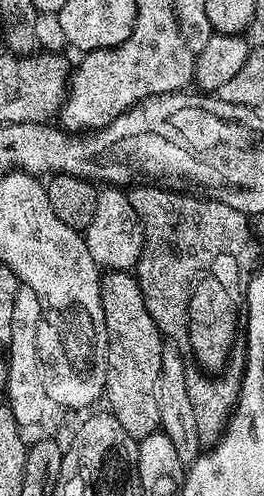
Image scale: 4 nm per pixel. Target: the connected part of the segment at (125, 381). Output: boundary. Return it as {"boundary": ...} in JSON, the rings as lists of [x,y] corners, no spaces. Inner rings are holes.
{"boundary":[[[112,270],[104,273],[101,278],[101,289],[103,292],[103,311],[105,312],[105,320],[107,321],[107,388],[105,391],[105,402],[108,402],[109,412],[121,423],[121,428],[125,428],[125,432],[129,432],[129,436],[133,436],[136,440],[156,433],[159,430],[159,413],[157,412],[157,396],[155,395],[155,387],[161,376],[161,352],[163,351],[163,343],[165,341],[160,334],[157,324],[153,320],[153,316],[149,316],[149,308],[145,308],[145,300],[143,293],[139,287],[139,280],[134,273],[126,270]]]}

